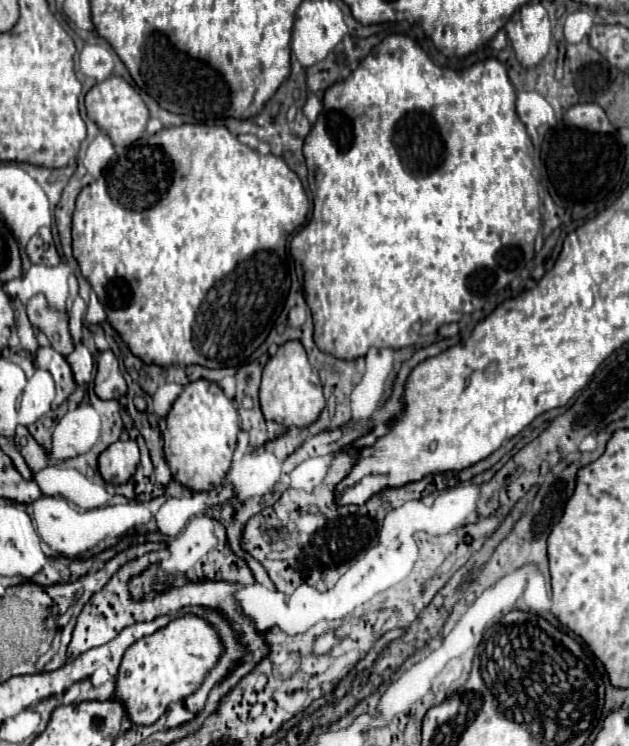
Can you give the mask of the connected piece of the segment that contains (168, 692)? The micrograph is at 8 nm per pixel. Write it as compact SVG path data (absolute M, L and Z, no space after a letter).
M193 615L175 619L157 633L135 641L125 651L111 699L125 707L125 717L133 725L153 725L165 713L169 703L183 701L201 685L221 651L223 647L219 645L217 631L203 619Z

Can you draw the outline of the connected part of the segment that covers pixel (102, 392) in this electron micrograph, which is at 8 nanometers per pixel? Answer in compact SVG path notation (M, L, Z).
M111 349L103 351L97 359L95 393L99 399L119 399L121 395L127 393L125 379L119 371L119 361Z

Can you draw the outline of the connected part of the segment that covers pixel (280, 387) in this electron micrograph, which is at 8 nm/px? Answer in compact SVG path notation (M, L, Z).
M297 341L283 343L277 353L263 367L263 383L259 391L261 409L267 421L277 421L285 427L307 427L311 425L321 409L325 407L325 397L321 391L321 381L317 371L311 369L305 349Z

